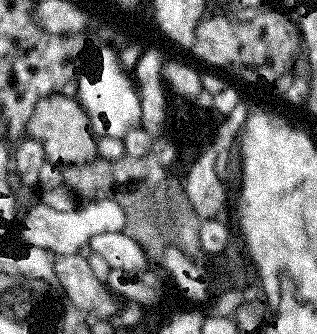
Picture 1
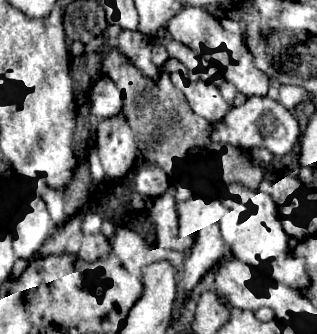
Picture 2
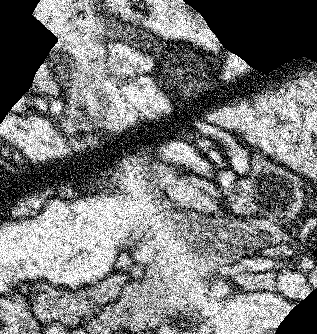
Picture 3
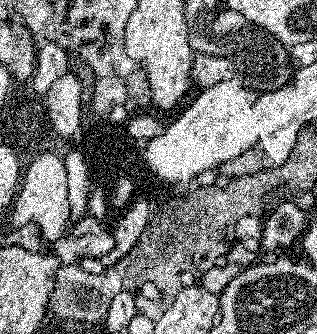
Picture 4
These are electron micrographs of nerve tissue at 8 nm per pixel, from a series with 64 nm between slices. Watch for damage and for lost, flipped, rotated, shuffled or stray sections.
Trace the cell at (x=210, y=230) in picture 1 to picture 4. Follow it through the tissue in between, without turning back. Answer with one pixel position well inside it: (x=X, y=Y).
(x=91, y=239)

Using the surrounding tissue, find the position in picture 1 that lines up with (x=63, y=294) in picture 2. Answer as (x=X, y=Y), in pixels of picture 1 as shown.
(x=268, y=56)

